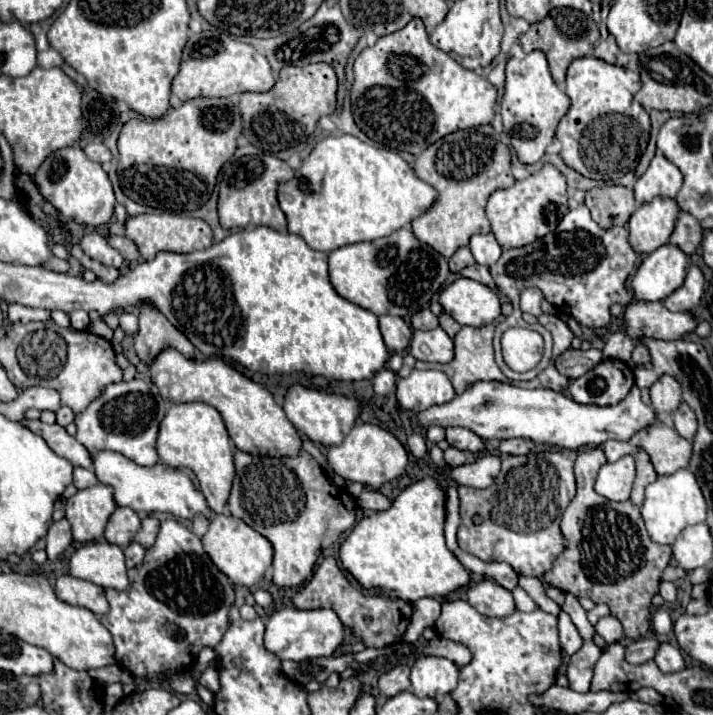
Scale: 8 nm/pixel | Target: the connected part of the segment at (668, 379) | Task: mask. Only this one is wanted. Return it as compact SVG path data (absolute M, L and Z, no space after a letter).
M664 374L650 386L650 398L654 410L660 412L674 412L682 402L682 388L676 378Z

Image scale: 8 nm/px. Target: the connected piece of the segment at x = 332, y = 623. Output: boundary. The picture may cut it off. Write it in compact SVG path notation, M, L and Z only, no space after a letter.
M282 608L270 614L266 622L266 634L264 634L264 646L280 660L294 660L304 662L310 658L322 658L332 656L334 650L344 640L344 626L334 610L298 610L298 608Z

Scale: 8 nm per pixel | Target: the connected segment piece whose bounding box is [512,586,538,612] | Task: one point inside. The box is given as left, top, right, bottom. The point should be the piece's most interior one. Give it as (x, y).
(523, 602)

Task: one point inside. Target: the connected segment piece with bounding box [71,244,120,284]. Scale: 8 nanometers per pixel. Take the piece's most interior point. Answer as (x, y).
(107, 274)

